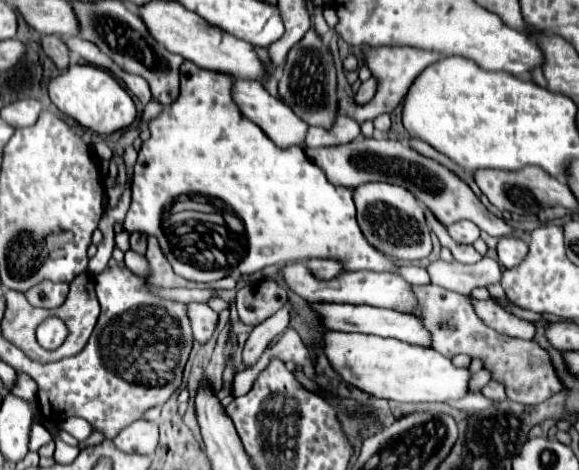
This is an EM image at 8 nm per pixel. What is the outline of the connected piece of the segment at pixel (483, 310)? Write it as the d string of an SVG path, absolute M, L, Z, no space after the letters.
M474 301L474 309L478 311L478 317L482 317L482 321L488 327L492 327L494 331L498 331L502 335L528 339L528 341L532 341L536 337L534 323L508 313L496 301Z

